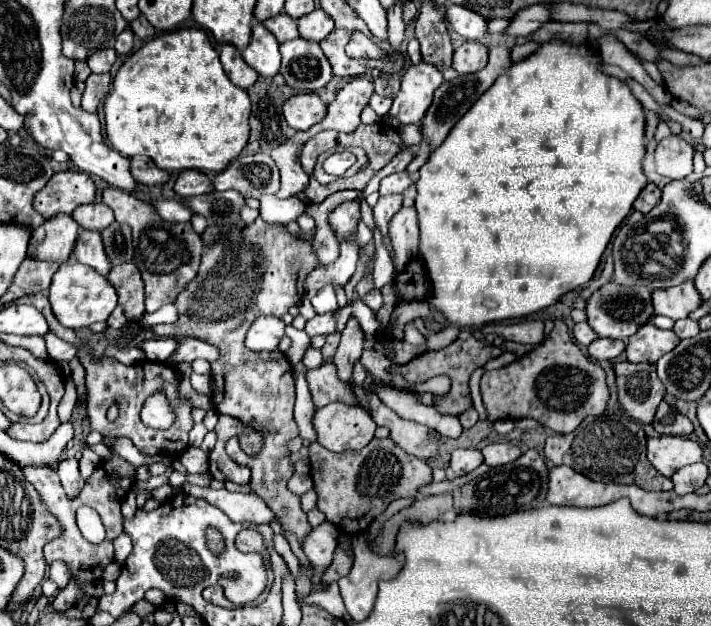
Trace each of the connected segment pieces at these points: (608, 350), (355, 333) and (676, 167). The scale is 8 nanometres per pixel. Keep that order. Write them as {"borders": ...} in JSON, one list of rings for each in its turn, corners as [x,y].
{"borders":[[[[598,338],[588,346],[588,354],[596,360],[616,360],[626,350],[626,344],[622,340],[610,340],[610,338]]],[[[352,318],[348,324],[346,324],[346,330],[342,332],[342,340],[340,340],[340,346],[334,354],[334,366],[336,366],[336,374],[338,378],[352,386],[352,368],[354,364],[360,360],[360,354],[362,354],[362,342],[364,342],[364,334],[358,326],[358,322]]],[[[678,134],[664,138],[662,142],[658,142],[658,148],[654,154],[658,174],[668,176],[670,180],[688,176],[692,172],[692,156],[694,156],[692,146]]]]}

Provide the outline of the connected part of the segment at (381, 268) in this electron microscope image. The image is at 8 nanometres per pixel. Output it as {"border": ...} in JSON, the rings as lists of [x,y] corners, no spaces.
{"border":[[[374,226],[374,246],[376,246],[376,262],[374,262],[374,284],[376,288],[382,288],[384,284],[394,280],[392,260],[388,254],[388,248],[384,246],[384,236],[380,234],[380,228]]]}

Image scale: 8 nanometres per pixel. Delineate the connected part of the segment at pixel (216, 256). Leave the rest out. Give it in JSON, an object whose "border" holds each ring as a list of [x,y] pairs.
{"border":[[[256,218],[256,222],[246,228],[232,228],[228,242],[222,240],[214,244],[212,250],[202,256],[198,276],[176,300],[180,312],[178,320],[152,328],[158,336],[192,336],[220,348],[220,358],[212,362],[212,400],[216,410],[264,432],[264,448],[258,456],[248,456],[240,448],[238,436],[226,442],[225,450],[234,462],[252,470],[252,492],[270,506],[284,532],[296,534],[300,544],[312,532],[312,526],[306,512],[300,508],[300,496],[288,490],[288,480],[294,474],[288,442],[298,436],[292,414],[296,400],[294,376],[284,354],[252,352],[242,348],[242,342],[254,318],[262,314],[282,316],[300,302],[302,290],[298,290],[298,280],[314,268],[318,268],[318,260],[308,242],[292,238],[292,234],[278,224],[264,226],[262,220]]]}

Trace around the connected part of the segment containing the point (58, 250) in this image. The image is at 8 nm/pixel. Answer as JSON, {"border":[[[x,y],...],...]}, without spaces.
{"border":[[[58,214],[36,228],[28,242],[28,258],[46,262],[66,262],[76,242],[78,224],[68,214]]]}

